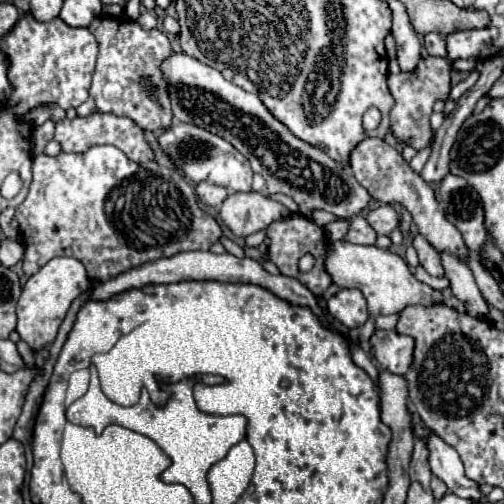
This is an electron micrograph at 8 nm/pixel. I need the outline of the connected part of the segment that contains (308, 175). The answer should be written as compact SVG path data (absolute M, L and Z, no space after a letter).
M185 53L171 55L161 69L169 81L175 119L207 129L229 141L249 159L253 171L263 175L267 181L267 193L283 193L291 197L299 207L299 215L311 217L311 211L319 209L333 213L339 219L351 219L369 207L371 197L367 189L357 183L353 173L343 165L337 165L337 161L333 161L323 149L293 137L293 133L289 133L289 129L269 113L269 109L265 109L255 93L243 91L227 81L217 69Z

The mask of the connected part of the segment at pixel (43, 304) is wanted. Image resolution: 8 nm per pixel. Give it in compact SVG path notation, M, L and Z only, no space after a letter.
M55 257L45 267L41 267L35 275L31 275L23 287L23 293L17 303L17 333L19 337L33 349L49 345L57 337L57 329L63 323L73 299L85 293L91 287L87 271L81 261L73 257Z

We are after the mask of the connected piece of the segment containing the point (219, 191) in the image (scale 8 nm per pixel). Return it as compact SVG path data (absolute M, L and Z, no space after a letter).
M201 181L201 183L197 183L197 195L199 195L199 199L201 199L203 203L213 205L213 207L219 207L229 193L227 193L227 189L221 187L221 185L213 185L213 183Z

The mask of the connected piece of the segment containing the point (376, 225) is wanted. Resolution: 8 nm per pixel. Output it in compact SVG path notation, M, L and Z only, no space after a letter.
M381 205L381 207L375 207L367 213L365 217L369 221L369 225L377 231L377 235L389 235L397 225L397 213L393 207L389 205Z

